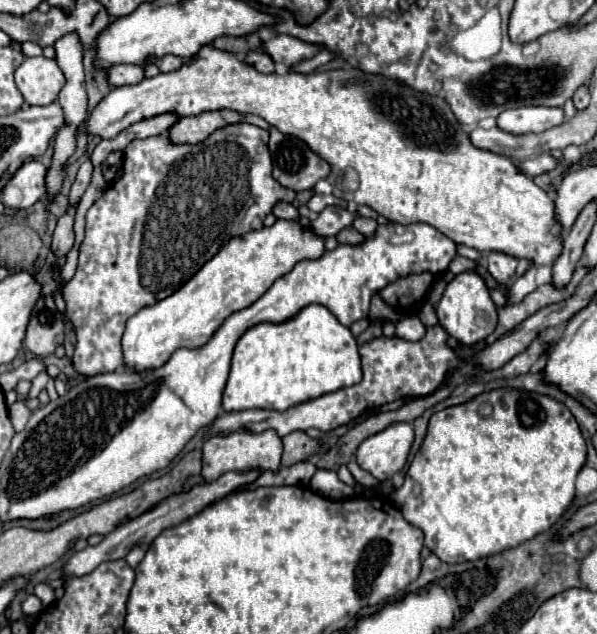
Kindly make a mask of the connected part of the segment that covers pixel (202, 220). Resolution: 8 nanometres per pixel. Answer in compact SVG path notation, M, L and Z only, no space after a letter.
M235 123L213 131L197 145L173 144L166 135L135 139L125 149L123 175L87 211L85 239L79 247L75 275L61 285L67 315L77 333L73 365L77 373L91 377L123 369L121 335L129 317L141 307L153 305L183 283L187 283L231 237L263 227L263 219L279 201L293 201L295 191L277 185L271 177L271 155L267 149L269 131Z

